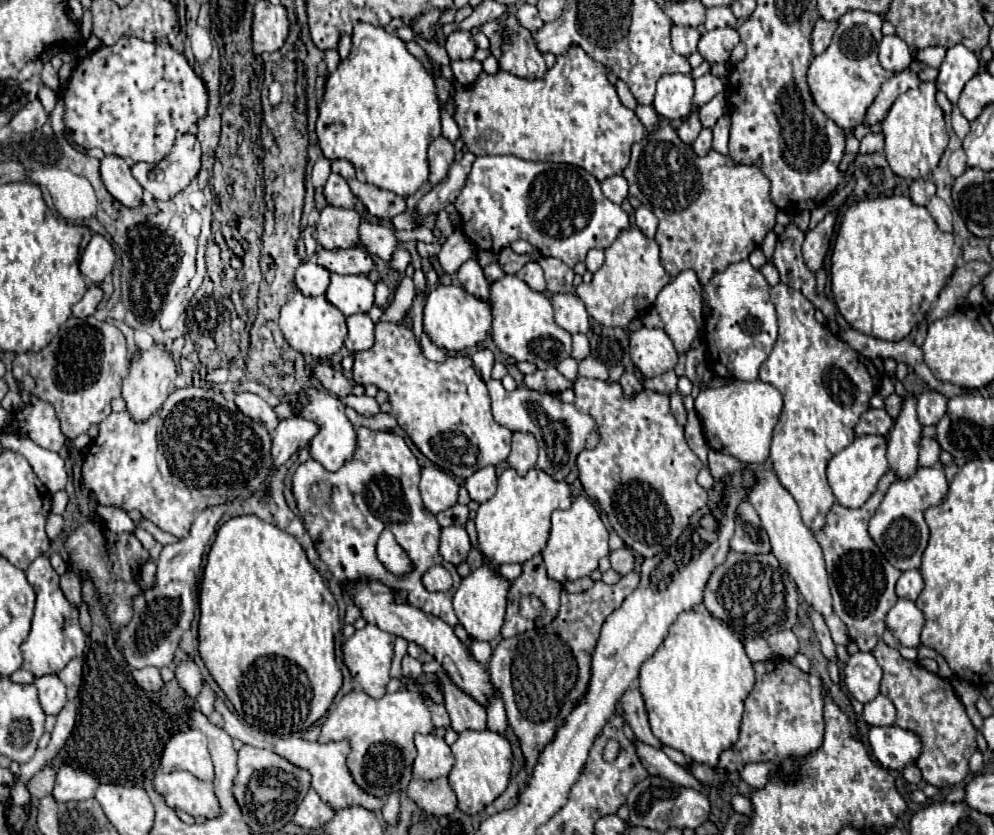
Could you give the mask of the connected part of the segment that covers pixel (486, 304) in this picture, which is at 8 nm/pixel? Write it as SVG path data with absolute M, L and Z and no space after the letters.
M438 286L426 296L424 306L424 330L432 342L448 352L460 352L482 342L490 334L492 308L490 300L478 300L470 296L462 286Z

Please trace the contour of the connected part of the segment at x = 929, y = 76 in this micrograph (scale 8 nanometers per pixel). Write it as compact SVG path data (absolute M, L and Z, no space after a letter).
M914 60L910 68L912 68L912 70L916 70L916 72L918 72L918 76L920 76L922 80L936 80L936 76L938 76L938 70L928 68L926 64L922 64L922 62L918 62L918 60Z

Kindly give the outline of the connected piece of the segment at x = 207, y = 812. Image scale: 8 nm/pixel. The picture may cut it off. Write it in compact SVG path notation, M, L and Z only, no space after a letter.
M158 772L154 786L166 798L166 804L170 808L180 808L194 818L214 818L222 812L218 798L214 796L214 784L198 780L196 776L190 776L190 772Z

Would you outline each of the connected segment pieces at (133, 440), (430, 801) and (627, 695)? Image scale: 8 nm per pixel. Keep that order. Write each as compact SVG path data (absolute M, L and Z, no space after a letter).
M186 386L174 390L148 422L134 422L128 412L112 412L100 424L100 434L92 440L86 452L82 476L86 488L96 494L98 504L118 506L126 512L138 510L160 530L170 532L176 538L184 538L190 532L194 518L206 506L248 498L252 494L264 494L262 486L272 474L270 446L272 438L268 430L244 416L234 402L228 402L212 388Z
M448 778L436 780L412 780L406 788L408 798L432 816L446 816L456 810L456 796L448 784Z
M628 688L620 700L620 712L626 718L626 722L630 724L630 728L634 730L634 736L654 748L660 748L660 740L652 734L650 724L648 724L648 716L646 716L646 708L644 708L644 700L638 688Z

